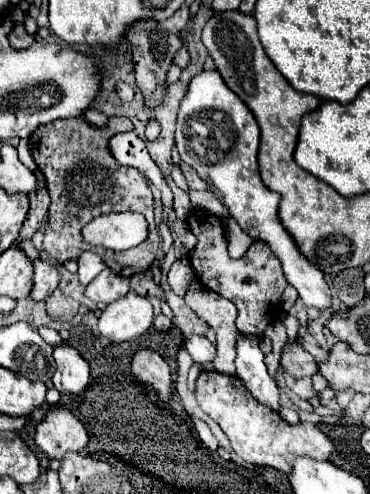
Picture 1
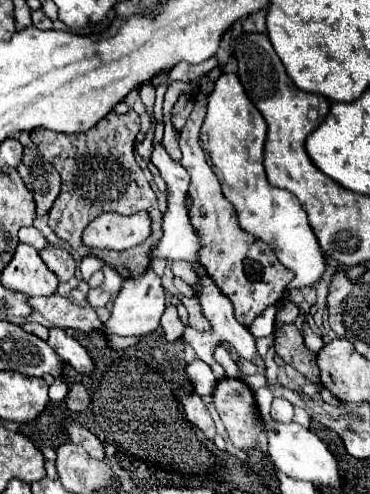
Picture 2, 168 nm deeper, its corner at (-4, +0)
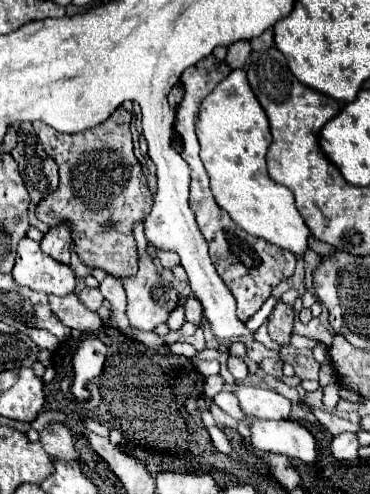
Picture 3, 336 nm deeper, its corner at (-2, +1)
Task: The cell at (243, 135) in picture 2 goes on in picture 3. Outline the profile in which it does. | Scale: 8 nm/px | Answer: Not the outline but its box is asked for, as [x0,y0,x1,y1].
[196,70,310,256]

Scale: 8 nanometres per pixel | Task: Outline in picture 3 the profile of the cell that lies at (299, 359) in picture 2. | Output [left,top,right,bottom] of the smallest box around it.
[268,302,294,346]

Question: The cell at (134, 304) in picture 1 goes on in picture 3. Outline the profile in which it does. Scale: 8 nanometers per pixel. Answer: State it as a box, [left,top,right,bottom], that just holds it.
[124,222,180,330]

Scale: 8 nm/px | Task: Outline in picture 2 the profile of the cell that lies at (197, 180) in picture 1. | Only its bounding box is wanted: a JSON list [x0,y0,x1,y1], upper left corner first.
[180,77,294,327]

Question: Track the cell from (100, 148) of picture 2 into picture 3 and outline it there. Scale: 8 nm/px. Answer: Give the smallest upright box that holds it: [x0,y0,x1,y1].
[32,106,154,278]

